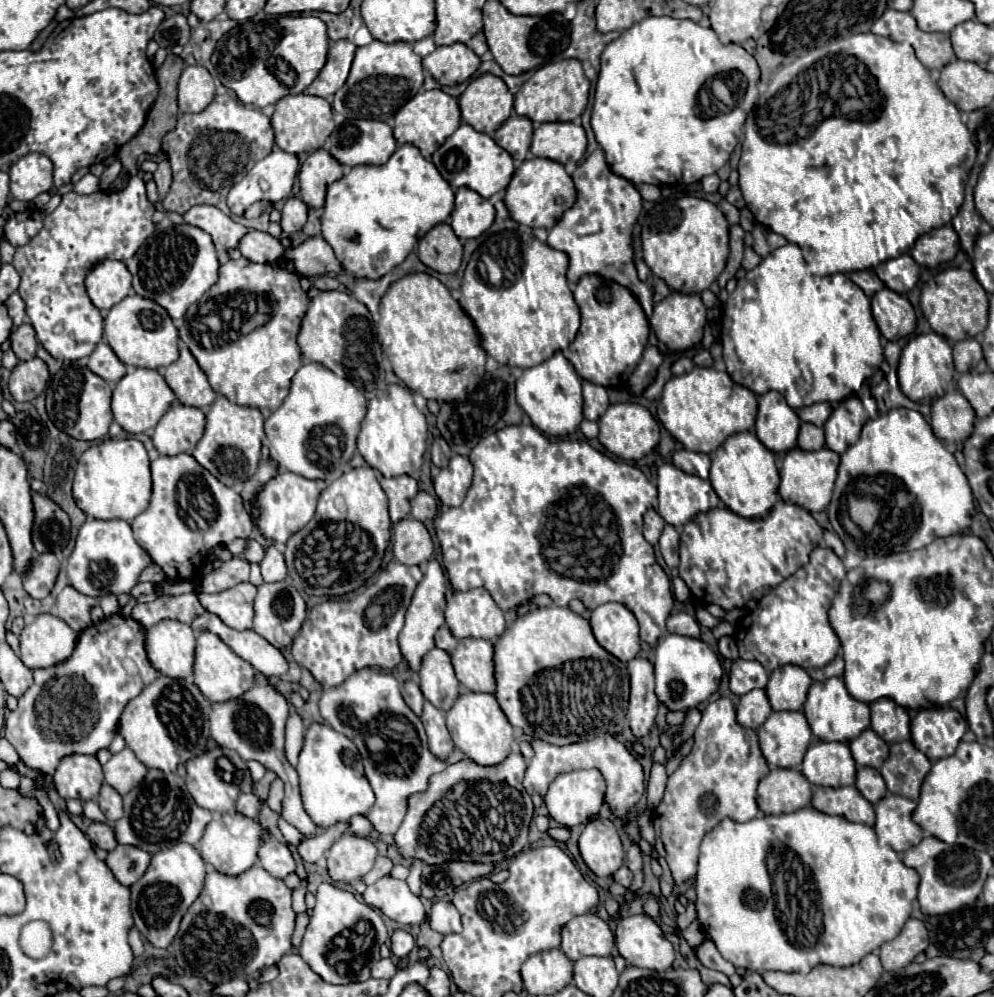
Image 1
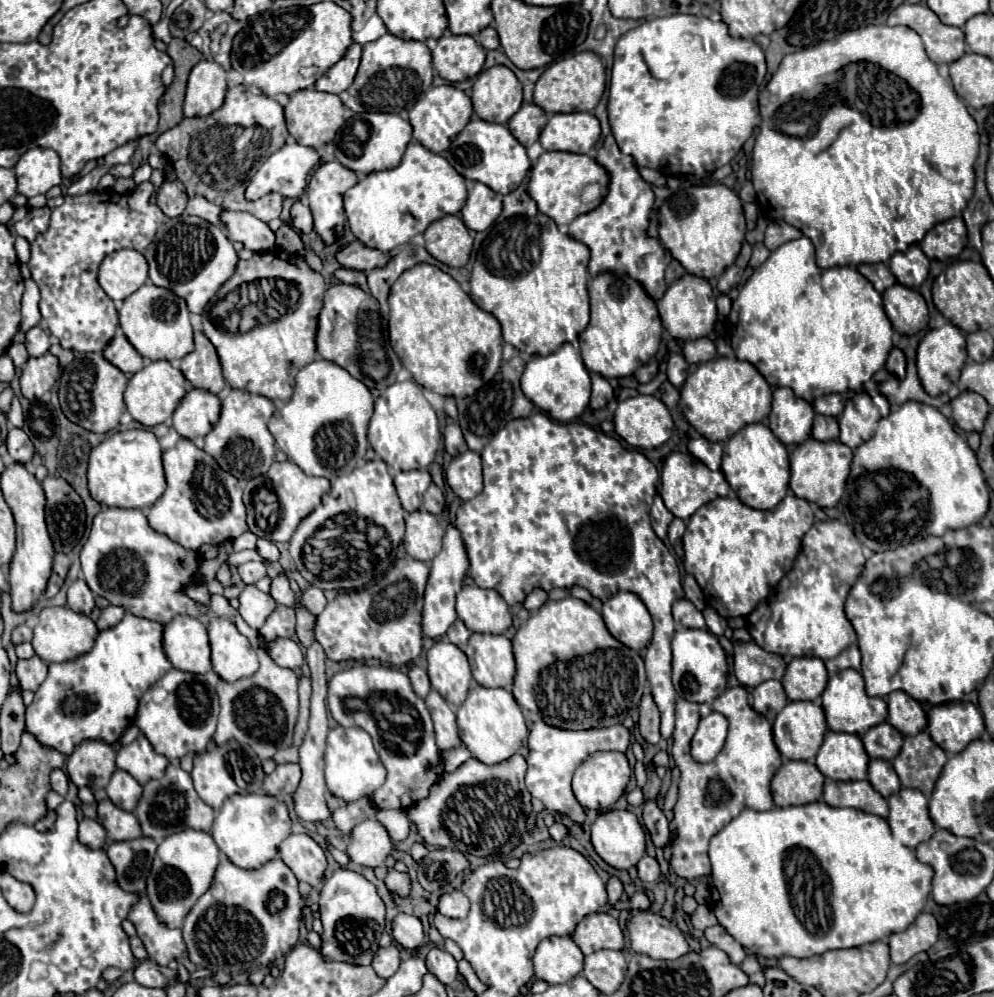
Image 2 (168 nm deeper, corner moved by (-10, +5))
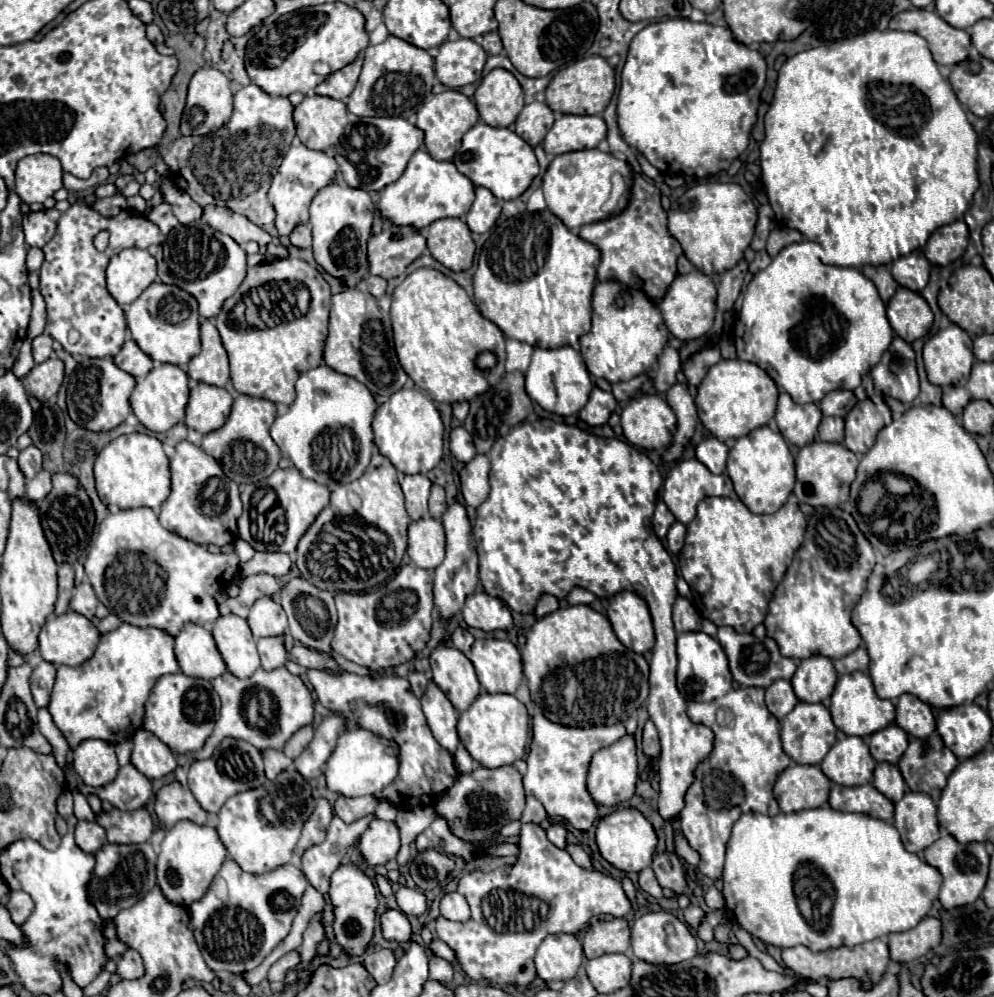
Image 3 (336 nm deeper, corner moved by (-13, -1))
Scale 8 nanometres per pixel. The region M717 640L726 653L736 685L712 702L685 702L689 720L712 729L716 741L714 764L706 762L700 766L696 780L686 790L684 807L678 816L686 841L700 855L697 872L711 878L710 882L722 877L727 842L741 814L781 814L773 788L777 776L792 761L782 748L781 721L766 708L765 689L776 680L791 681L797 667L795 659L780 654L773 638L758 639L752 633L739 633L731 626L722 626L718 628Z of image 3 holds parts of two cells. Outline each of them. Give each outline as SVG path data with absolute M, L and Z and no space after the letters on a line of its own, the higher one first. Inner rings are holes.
M722 626L718 628L717 640L726 653L730 673L732 673L736 686L766 689L776 680L791 681L796 671L797 661L782 656L773 638L758 639L752 633L739 633L731 626Z
M734 685L721 698L712 702L694 702L688 700L686 714L694 724L708 726L716 735L714 747L714 764L706 762L700 766L696 780L688 787L684 795L684 807L679 814L680 829L686 841L700 855L697 872L708 876L710 882L721 879L725 864L725 851L730 839L732 827L741 814L758 812L768 816L781 814L780 807L773 794L777 776L791 766L792 761L785 754L780 739L781 721L770 713L765 704L765 689L759 687L741 687Z

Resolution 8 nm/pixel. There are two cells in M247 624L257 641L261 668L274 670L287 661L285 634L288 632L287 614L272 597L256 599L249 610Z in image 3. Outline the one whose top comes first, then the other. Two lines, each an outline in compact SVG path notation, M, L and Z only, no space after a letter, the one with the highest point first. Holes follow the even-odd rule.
M272 597L256 599L249 610L247 624L255 639L267 636L285 635L288 632L287 614Z
M276 635L256 639L261 668L268 671L286 664L287 651L284 648L284 638L284 635Z

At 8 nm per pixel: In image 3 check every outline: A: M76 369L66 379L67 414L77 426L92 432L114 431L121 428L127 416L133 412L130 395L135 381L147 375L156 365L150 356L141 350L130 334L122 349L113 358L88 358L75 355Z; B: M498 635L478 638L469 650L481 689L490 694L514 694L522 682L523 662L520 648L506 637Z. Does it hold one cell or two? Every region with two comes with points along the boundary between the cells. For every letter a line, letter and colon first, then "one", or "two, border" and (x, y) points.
A: two, border (112, 358), (119, 367), (127, 371), (135, 380)
B: one

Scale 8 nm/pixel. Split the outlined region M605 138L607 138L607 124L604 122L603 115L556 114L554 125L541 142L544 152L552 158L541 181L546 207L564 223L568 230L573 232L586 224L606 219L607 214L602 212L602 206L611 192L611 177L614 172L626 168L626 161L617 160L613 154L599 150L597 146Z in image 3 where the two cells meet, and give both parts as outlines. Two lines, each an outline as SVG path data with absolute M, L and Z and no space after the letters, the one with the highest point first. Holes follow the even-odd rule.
M556 114L554 125L541 142L544 152L553 158L567 152L597 148L607 138L603 115Z
M598 147L553 157L541 181L548 211L573 232L586 224L606 219L602 206L611 192L611 177L622 168L626 168L626 161L617 160L613 154L601 152Z

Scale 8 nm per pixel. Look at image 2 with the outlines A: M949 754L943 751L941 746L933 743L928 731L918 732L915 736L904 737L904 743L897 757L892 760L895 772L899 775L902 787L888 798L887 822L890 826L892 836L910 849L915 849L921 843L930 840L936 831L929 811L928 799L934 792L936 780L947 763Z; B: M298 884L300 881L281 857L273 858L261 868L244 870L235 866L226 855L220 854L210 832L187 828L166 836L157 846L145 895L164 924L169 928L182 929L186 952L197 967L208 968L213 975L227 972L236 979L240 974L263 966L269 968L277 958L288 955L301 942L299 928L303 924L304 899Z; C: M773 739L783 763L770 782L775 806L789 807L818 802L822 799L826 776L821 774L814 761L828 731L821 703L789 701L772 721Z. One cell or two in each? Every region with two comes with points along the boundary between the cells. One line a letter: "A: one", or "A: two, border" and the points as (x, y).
A: two, border (902, 787), (919, 789), (928, 798)
B: two, border (221, 855), (208, 888), (186, 913), (182, 922), (182, 928)
C: two, border (783, 760), (787, 758), (813, 761)

